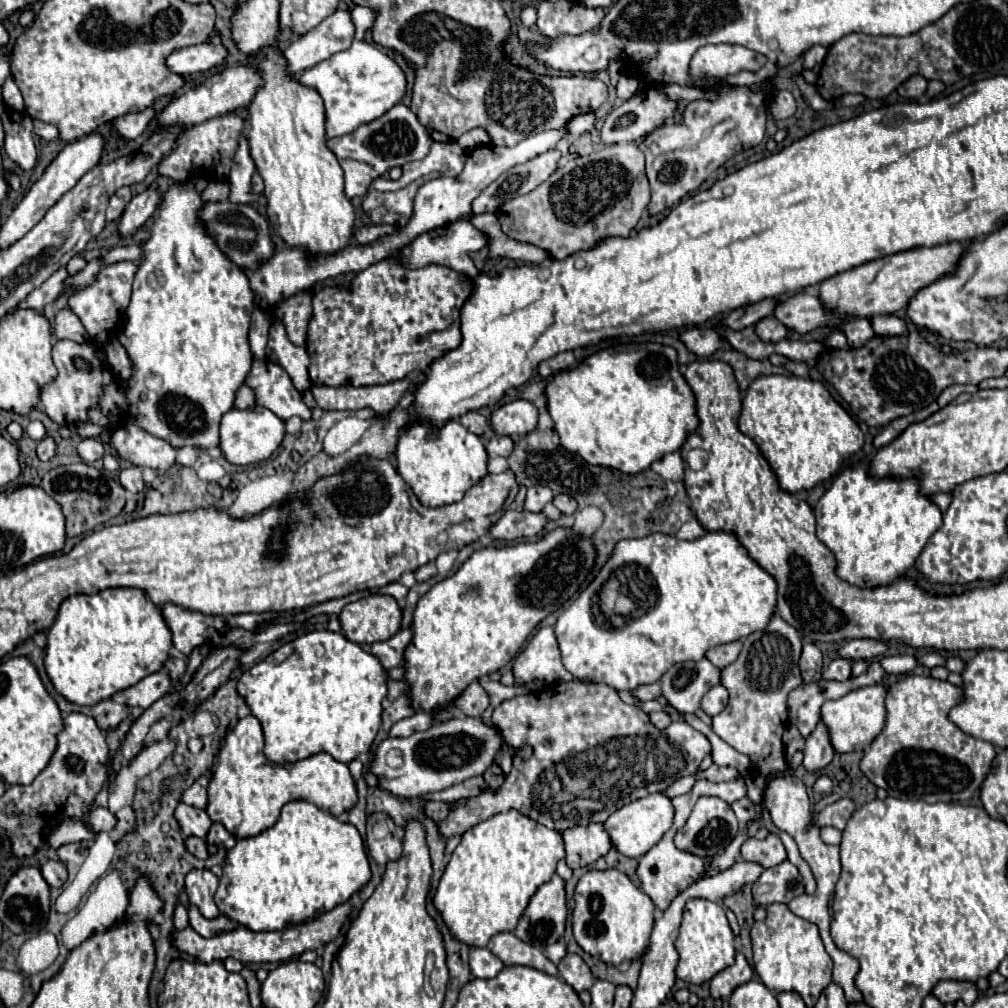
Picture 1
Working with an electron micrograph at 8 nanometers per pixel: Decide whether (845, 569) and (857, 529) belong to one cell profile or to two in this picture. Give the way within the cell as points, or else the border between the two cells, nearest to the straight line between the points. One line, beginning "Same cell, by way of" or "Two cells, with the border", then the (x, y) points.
Same cell, by way of (845, 545)

